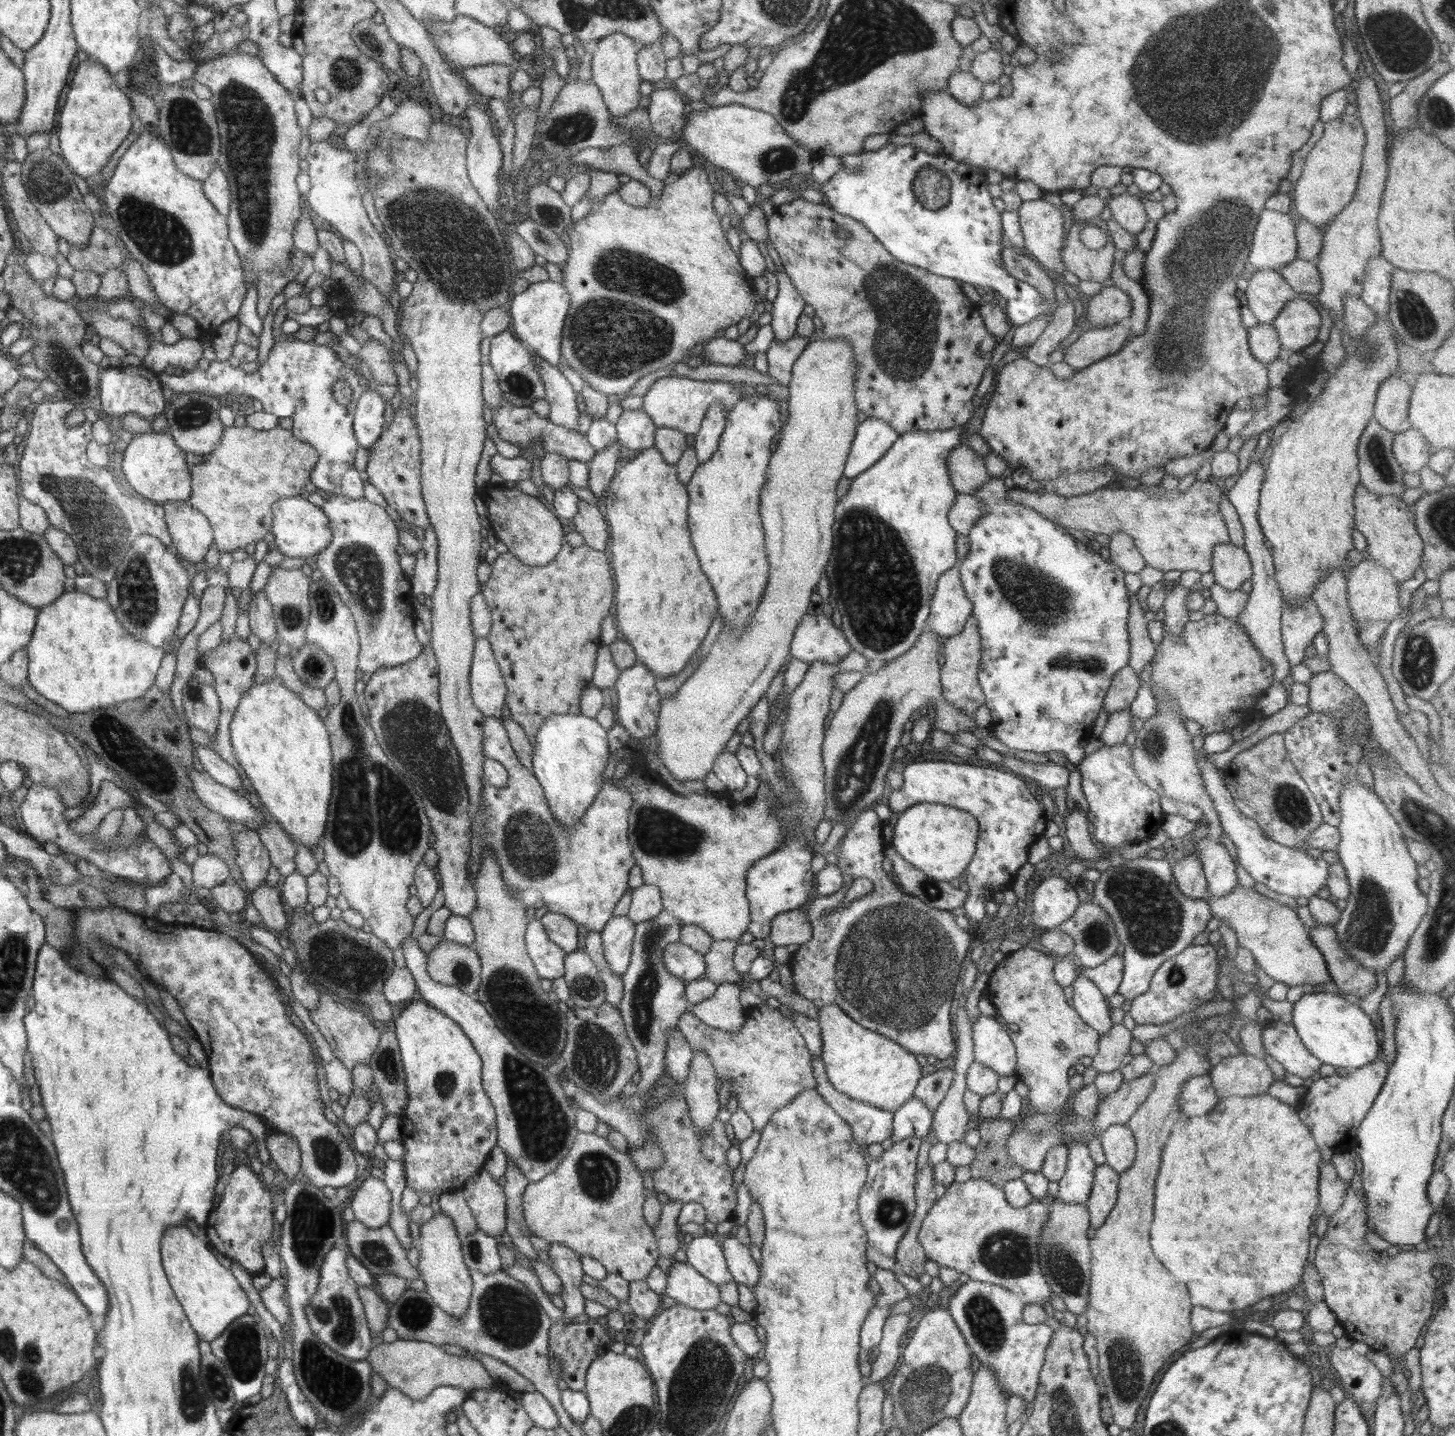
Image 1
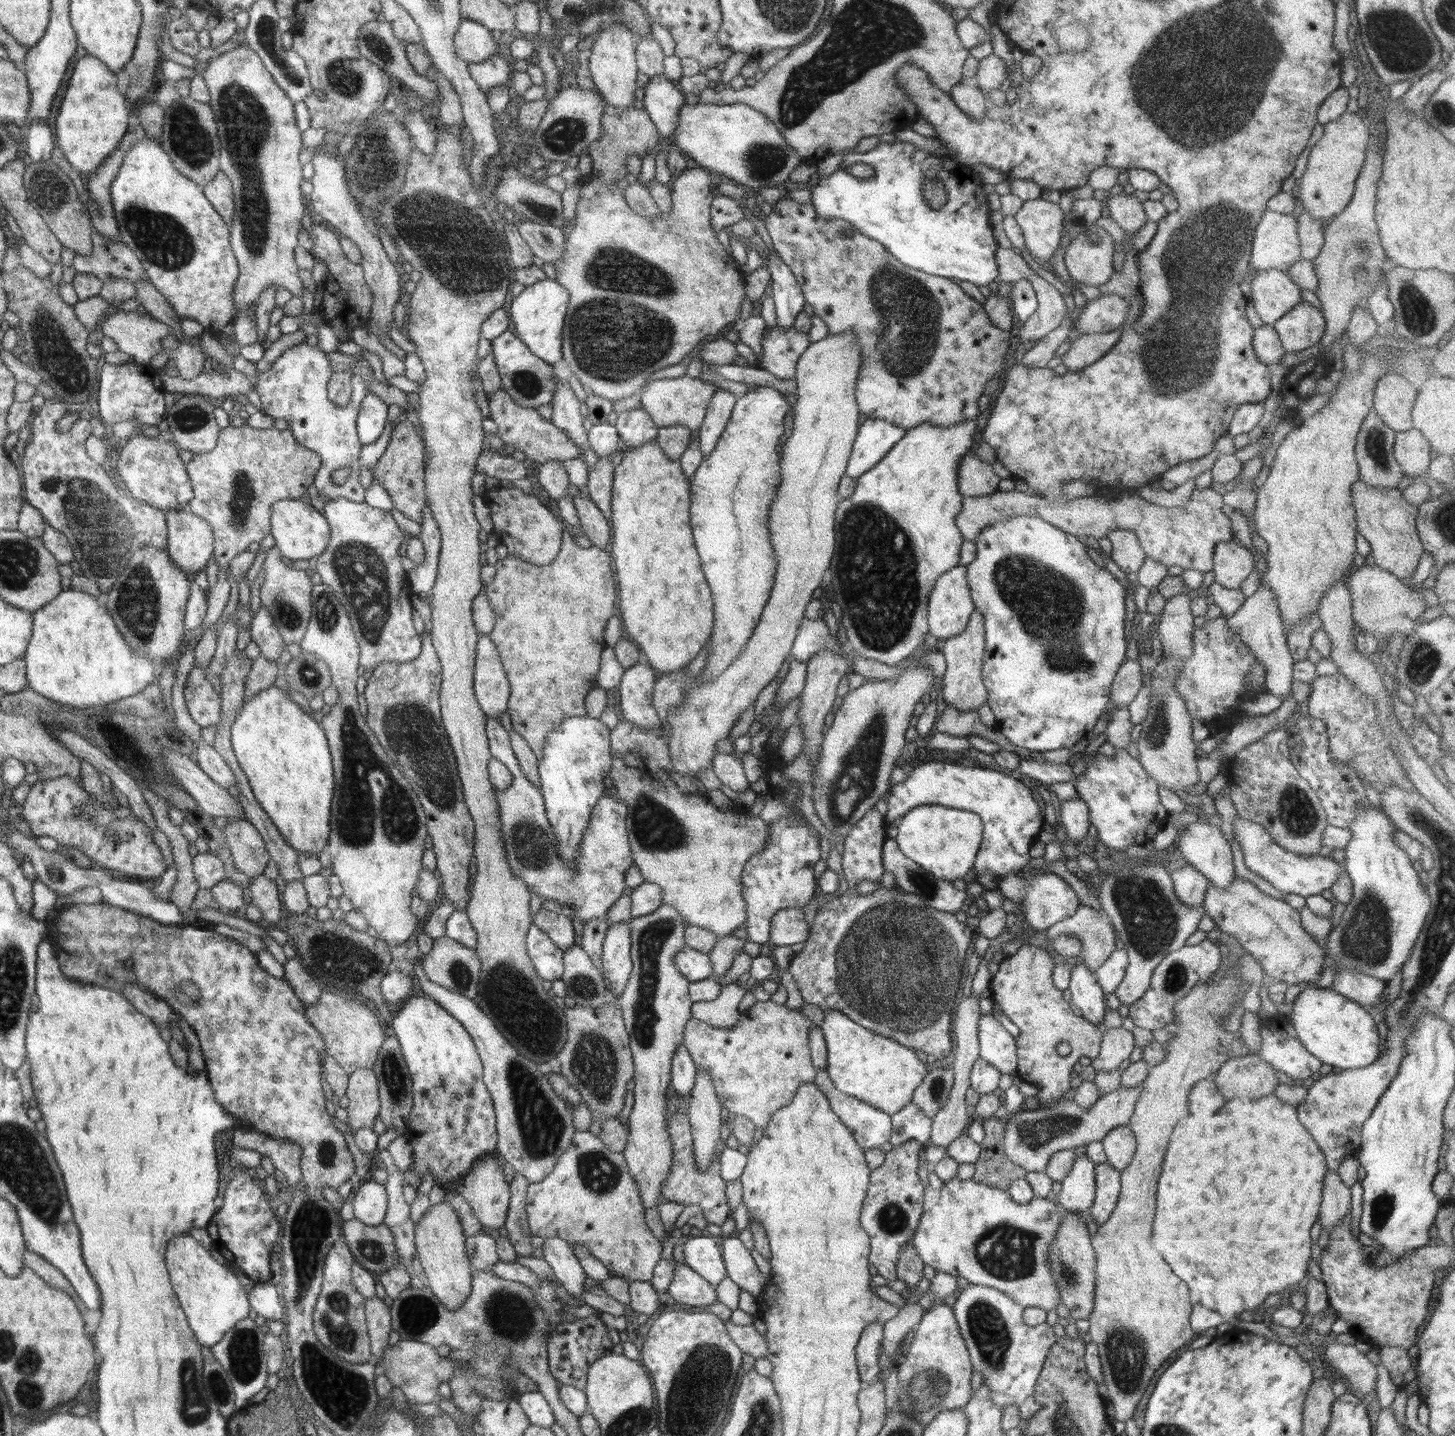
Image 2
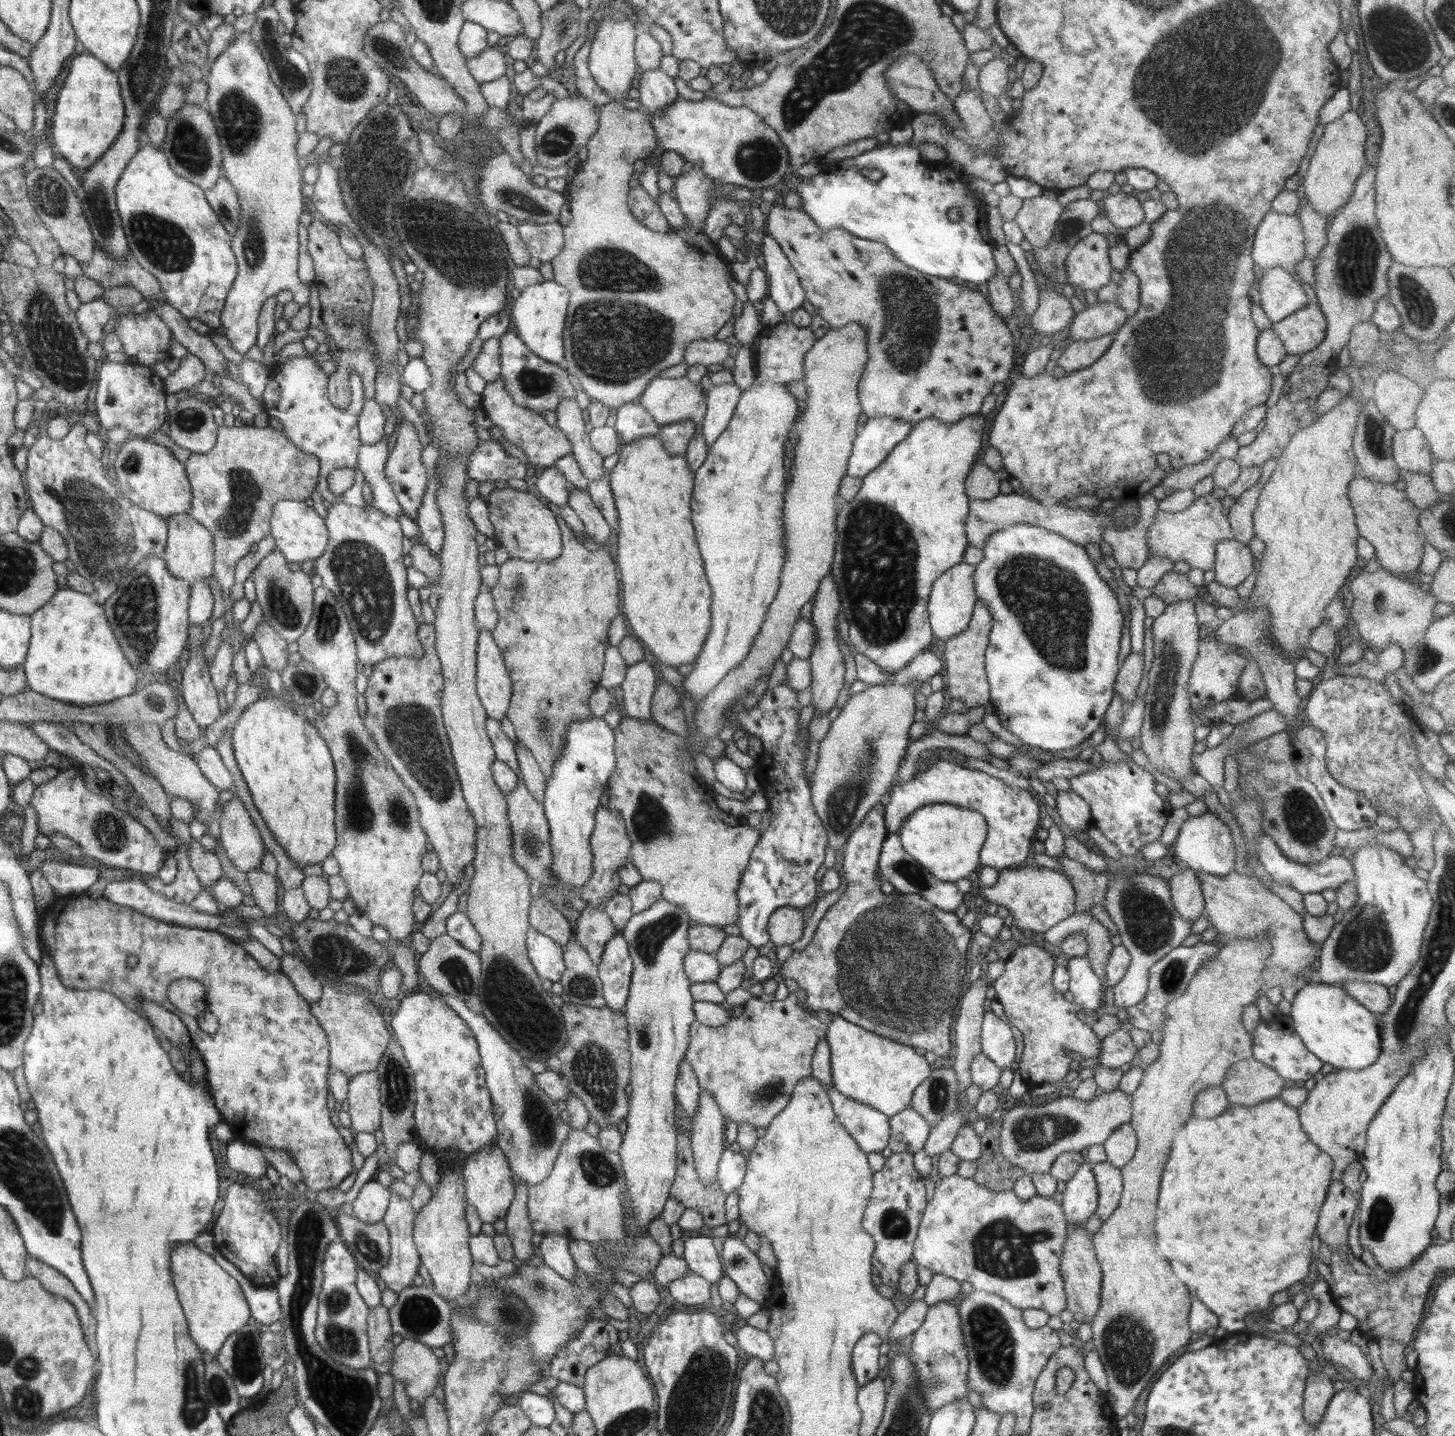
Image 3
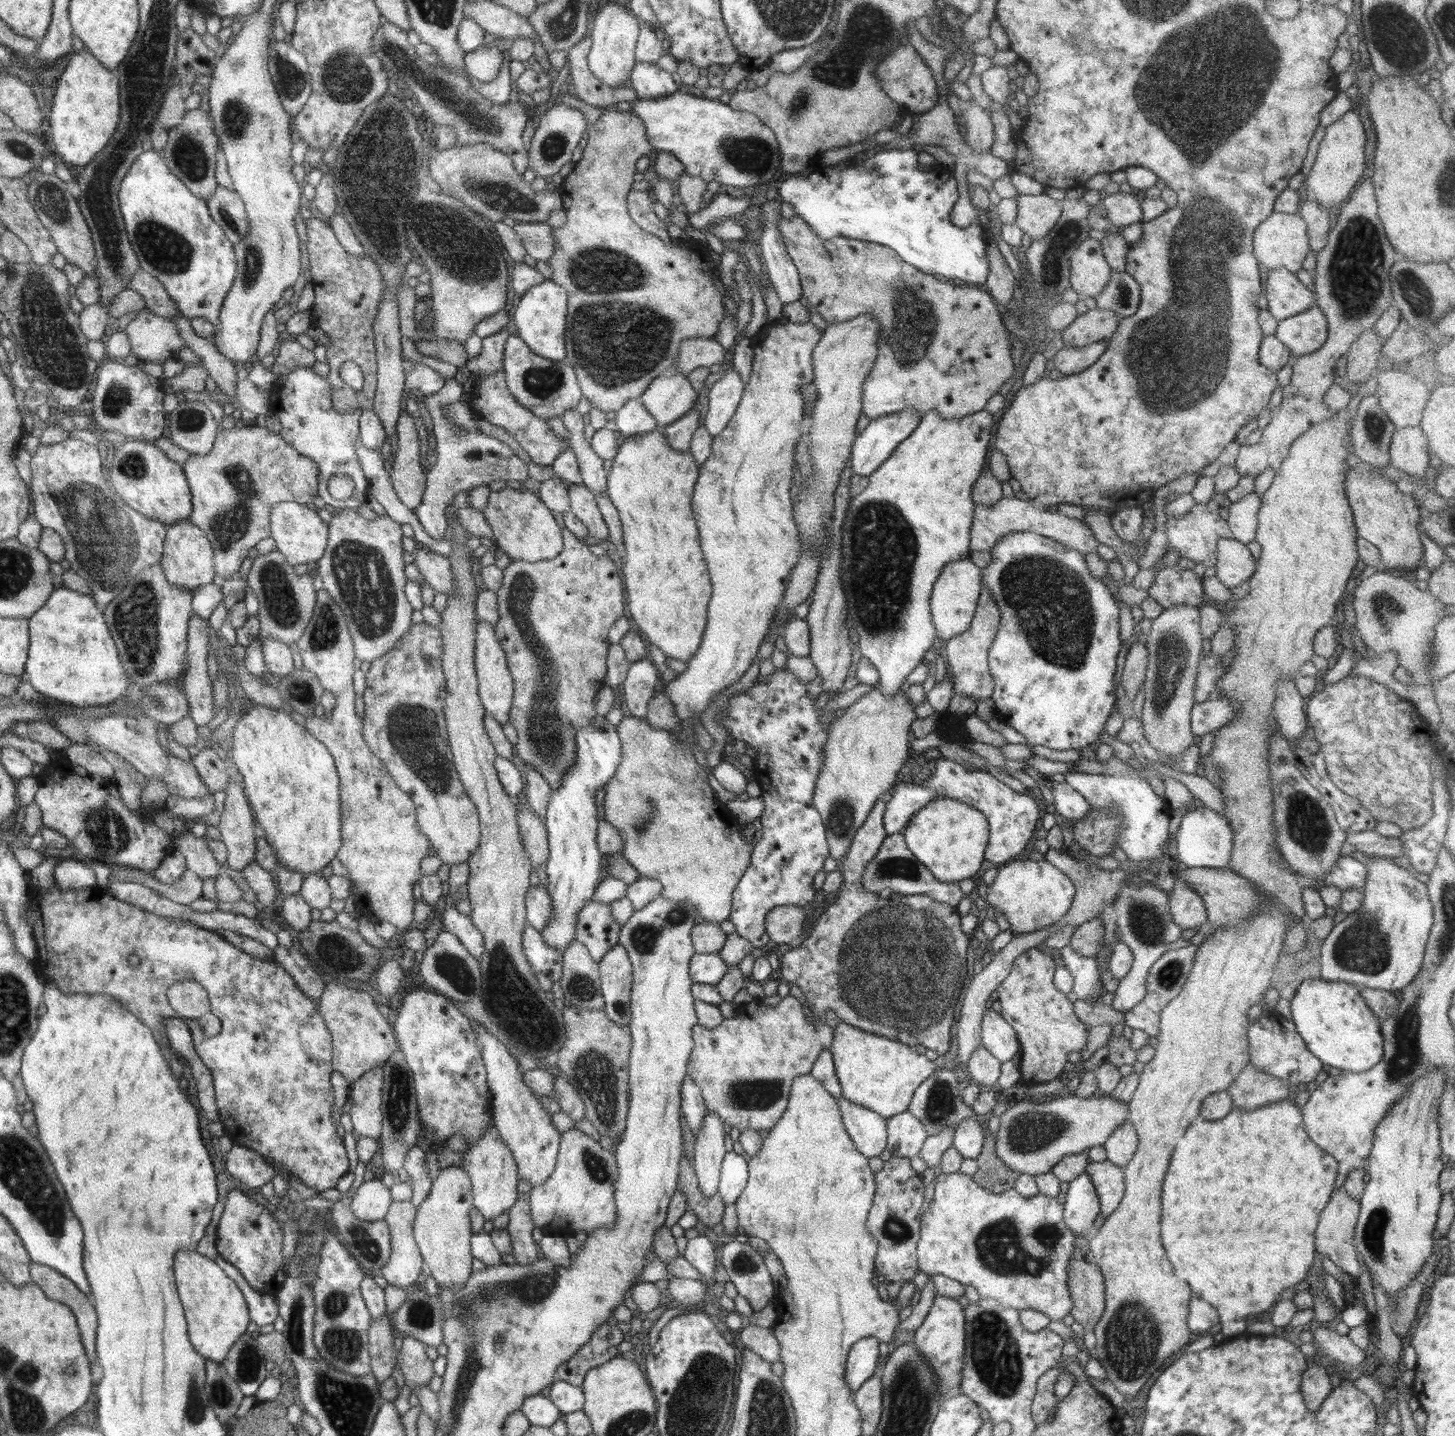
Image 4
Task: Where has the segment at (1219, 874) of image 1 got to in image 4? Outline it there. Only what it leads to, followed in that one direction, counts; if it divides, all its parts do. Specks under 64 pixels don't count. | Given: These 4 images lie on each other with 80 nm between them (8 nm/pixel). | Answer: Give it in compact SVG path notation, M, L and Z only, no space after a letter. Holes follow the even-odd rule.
M1192 806L1184 811L1176 839L1174 857L1188 867L1196 868L1229 868L1229 860L1233 849L1233 832L1229 822L1218 811Z

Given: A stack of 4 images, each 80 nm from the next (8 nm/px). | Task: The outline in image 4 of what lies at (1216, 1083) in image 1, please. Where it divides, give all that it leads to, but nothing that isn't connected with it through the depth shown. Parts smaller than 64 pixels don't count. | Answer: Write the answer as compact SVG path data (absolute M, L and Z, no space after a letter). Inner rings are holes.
M1249 1062L1227 1089L1233 1107L1246 1110L1287 1101L1290 1085L1286 1081L1262 1072Z

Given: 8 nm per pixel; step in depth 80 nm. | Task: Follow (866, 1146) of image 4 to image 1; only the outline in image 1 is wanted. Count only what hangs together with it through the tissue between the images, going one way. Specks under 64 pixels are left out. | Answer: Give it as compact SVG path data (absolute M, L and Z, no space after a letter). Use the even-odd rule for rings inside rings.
M813 1056L811 1059L814 1078L816 1079L817 1094L835 1111L835 1114L850 1128L854 1141L859 1146L868 1146L870 1144L881 1144L886 1139L890 1139L893 1134L893 1116L894 1113L875 1108L870 1104L864 1104L858 1100L853 1100L838 1092L832 1087L832 1083L827 1077L823 1060L820 1056Z

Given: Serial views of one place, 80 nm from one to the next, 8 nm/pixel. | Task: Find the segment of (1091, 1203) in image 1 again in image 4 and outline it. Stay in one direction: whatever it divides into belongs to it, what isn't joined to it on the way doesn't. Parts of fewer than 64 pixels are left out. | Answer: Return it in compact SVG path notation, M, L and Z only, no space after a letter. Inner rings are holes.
M1106 1160L1090 1162L1085 1172L1089 1174L1095 1191L1098 1193L1101 1214L1107 1217L1118 1208L1125 1195L1123 1170Z

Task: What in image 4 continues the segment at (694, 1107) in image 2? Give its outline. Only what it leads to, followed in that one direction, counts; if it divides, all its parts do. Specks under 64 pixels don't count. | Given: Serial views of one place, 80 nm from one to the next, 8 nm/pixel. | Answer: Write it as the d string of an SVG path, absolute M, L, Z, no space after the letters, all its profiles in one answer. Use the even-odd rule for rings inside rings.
M706 1109L702 1129L696 1135L694 1169L699 1189L706 1198L717 1194L722 1159L729 1150L723 1123L714 1111Z

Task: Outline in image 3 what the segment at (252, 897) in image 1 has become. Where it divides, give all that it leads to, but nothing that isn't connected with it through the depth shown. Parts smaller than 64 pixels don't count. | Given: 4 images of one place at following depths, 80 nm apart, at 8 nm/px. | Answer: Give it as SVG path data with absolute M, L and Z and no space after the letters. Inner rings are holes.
M261 868L247 872L247 881L251 886L251 895L270 920L274 919L278 906L277 892L280 889L277 877L269 875Z

